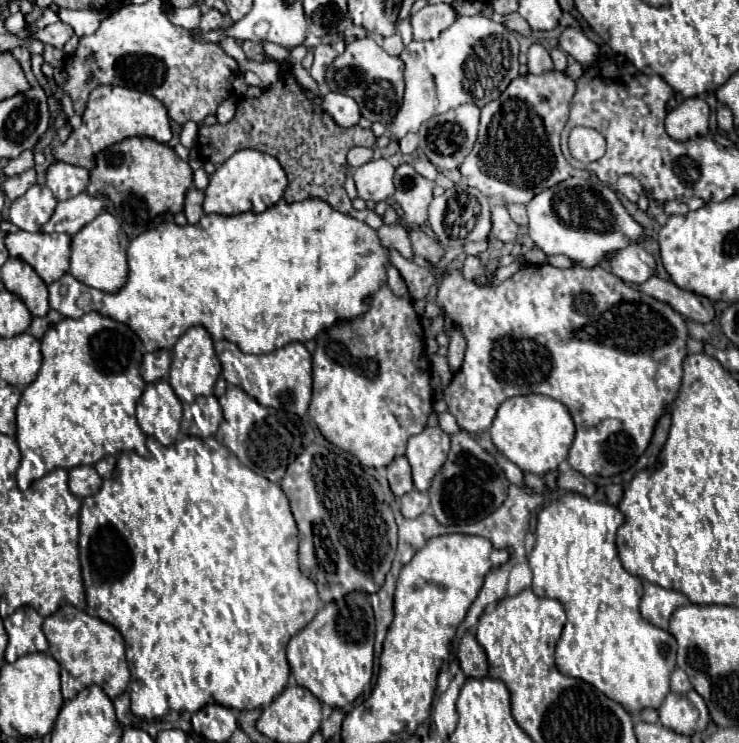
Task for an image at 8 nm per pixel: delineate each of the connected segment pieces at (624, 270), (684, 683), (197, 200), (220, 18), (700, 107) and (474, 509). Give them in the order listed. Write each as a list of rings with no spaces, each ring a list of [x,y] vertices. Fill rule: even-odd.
[[[629,244],[623,250],[615,250],[607,256],[609,270],[625,282],[641,284],[655,274],[655,260],[639,244]]]
[[[675,668],[671,674],[671,692],[689,692],[693,686],[687,678],[687,674],[681,668]]]
[[[191,186],[185,196],[185,216],[189,224],[197,224],[203,216],[203,190]]]
[[[211,8],[207,14],[201,16],[201,22],[199,22],[199,28],[201,30],[217,30],[225,24],[231,24],[223,14],[219,14],[215,8]]]
[[[687,98],[665,118],[665,130],[673,140],[689,140],[709,132],[711,108],[703,98]]]
[[[459,430],[451,434],[451,450],[447,454],[447,462],[435,474],[429,488],[433,516],[441,524],[469,524],[483,520],[505,502],[507,488],[509,480],[505,478],[495,456],[481,448],[471,434]]]

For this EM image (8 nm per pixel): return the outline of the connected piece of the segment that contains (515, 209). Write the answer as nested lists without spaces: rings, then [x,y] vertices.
[[[509,204],[507,210],[509,210],[509,216],[511,216],[511,220],[515,224],[519,224],[519,226],[525,226],[527,224],[527,212],[525,212],[525,206],[523,204]]]

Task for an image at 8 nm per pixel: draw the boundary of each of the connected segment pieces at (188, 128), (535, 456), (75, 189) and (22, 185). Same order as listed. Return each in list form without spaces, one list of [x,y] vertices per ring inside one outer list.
[[[189,121],[183,125],[179,140],[183,146],[189,149],[194,148],[195,143],[198,142],[198,125],[192,121]]]
[[[527,394],[507,398],[499,406],[489,434],[495,448],[507,460],[517,464],[523,472],[543,476],[547,472],[557,470],[559,462],[567,458],[569,446],[575,436],[575,426],[567,408],[561,402],[541,394]]]
[[[53,162],[45,174],[45,184],[57,200],[69,200],[85,192],[87,182],[89,182],[89,170],[67,162]]]
[[[33,168],[25,170],[25,172],[19,174],[19,176],[11,176],[11,178],[7,178],[5,184],[3,184],[3,194],[5,194],[9,200],[15,200],[15,198],[23,196],[23,194],[35,184],[35,178],[37,178],[37,174],[35,174]]]

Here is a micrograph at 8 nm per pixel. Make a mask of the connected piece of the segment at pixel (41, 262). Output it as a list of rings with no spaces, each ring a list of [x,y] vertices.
[[[7,232],[5,246],[11,258],[21,258],[43,278],[45,284],[55,282],[69,272],[71,236],[45,232]]]

